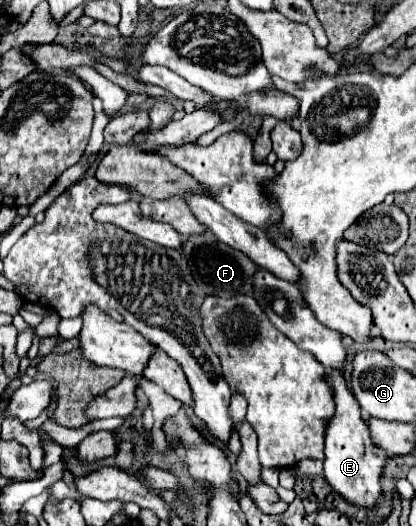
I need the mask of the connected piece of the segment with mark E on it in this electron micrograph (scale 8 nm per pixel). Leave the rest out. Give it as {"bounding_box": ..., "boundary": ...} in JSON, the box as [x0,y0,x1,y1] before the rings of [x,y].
{"bounding_box":[323,371,385,509],"boundary":[[[333,371],[327,375],[327,383],[333,383],[333,393],[335,393],[335,417],[327,425],[327,435],[325,435],[325,463],[323,463],[323,477],[325,481],[333,487],[335,493],[339,493],[347,503],[361,507],[361,509],[373,509],[379,505],[379,499],[383,495],[381,491],[381,477],[383,477],[383,467],[385,467],[385,451],[377,449],[371,441],[369,429],[361,417],[361,407],[353,393],[347,389],[345,379],[341,373]]]}

